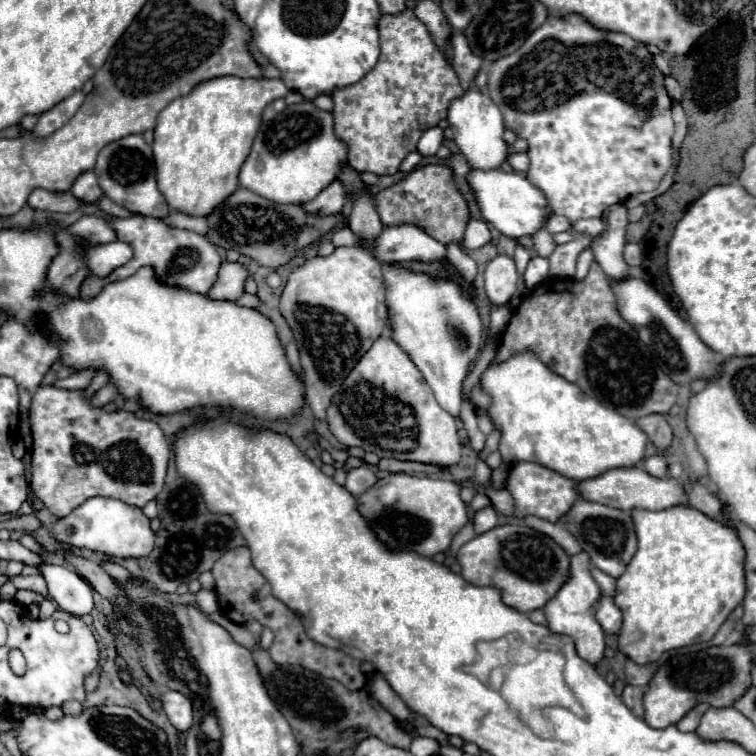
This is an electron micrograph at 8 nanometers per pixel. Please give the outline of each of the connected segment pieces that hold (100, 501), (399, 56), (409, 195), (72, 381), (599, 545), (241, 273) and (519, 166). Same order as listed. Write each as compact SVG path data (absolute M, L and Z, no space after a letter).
M92 497L70 511L70 515L56 519L52 525L52 537L58 543L68 543L78 549L90 549L108 557L122 559L142 559L148 557L154 549L154 533L150 529L150 519L142 513L140 507L128 505L118 499Z
M406 9L400 15L382 15L378 31L382 53L376 67L356 85L350 85L346 91L338 89L332 95L332 115L336 119L336 137L348 145L348 163L352 169L356 169L358 173L370 171L374 175L394 175L400 171L400 165L406 159L406 155L416 151L422 133L430 127L436 127L440 121L448 117L448 105L456 97L462 97L464 89L460 87L454 69L448 65L446 57L434 45L430 33L412 9Z
M424 165L410 171L402 181L394 183L388 189L382 189L374 195L374 205L382 219L384 227L396 225L416 225L424 229L430 237L440 241L442 245L460 243L470 221L468 201L460 193L456 185L454 171L448 165Z
M80 371L80 373L72 373L70 377L66 377L66 379L58 379L58 381L54 381L52 385L54 387L58 387L58 389L70 389L70 391L82 391L82 389L86 389L88 385L90 385L90 381L92 381L92 371Z
M578 497L578 501L566 513L566 529L580 543L582 551L590 555L590 563L612 577L620 577L628 565L628 561L636 553L636 533L632 523L632 513L622 509L612 509L594 501L586 501Z
M224 261L220 267L218 281L208 291L208 297L210 299L228 299L228 301L242 297L244 295L244 283L246 283L248 275L250 273L242 263Z
M512 153L508 155L508 163L516 169L516 171L528 171L528 155L526 153Z

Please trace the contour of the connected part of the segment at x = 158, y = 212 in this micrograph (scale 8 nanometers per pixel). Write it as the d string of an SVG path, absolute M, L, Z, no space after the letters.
M128 135L120 141L108 143L96 159L94 173L98 177L100 187L104 189L106 197L110 197L114 203L126 207L132 213L140 213L146 217L162 219L170 213L170 207L164 199L164 195L156 187L156 173L152 163L152 147L142 139L142 135Z

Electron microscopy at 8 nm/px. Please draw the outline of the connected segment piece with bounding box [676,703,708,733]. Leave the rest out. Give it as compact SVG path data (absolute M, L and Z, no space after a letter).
M704 703L696 705L686 717L682 717L682 719L676 723L676 727L678 727L680 731L684 731L684 733L694 733L694 731L698 729L700 717L706 713L706 709L708 709L708 705L704 705Z

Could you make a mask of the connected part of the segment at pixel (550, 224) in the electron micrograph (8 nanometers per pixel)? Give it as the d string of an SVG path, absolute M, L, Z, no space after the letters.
M552 217L552 219L546 221L546 229L550 233L558 233L558 231L570 231L572 227L570 227L568 219L564 219L564 217Z

